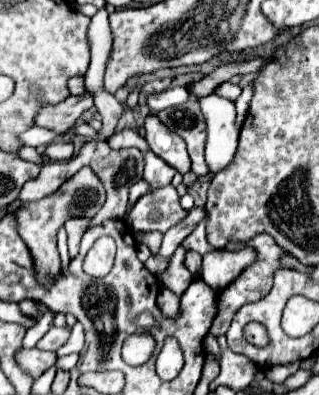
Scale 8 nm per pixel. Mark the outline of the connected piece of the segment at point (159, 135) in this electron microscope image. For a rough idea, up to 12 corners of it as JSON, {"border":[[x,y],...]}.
{"border":[[157,116],[145,118],[149,148],[187,174],[191,160],[185,142]]}

